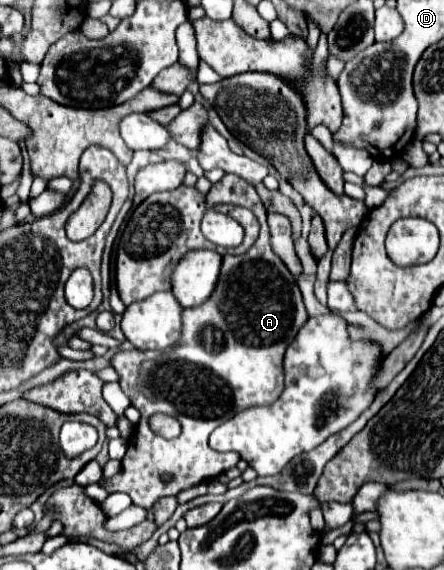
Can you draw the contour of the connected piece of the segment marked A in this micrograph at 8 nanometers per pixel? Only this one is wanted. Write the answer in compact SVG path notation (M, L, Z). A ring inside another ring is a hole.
M226 174L220 182L216 182L210 192L206 194L206 200L210 206L214 204L234 204L244 206L252 210L260 222L260 236L254 242L254 246L242 254L242 256L224 256L220 282L210 296L210 300L196 308L186 308L182 312L182 338L180 344L174 350L166 350L160 354L152 352L118 352L112 360L112 366L120 374L120 386L132 400L132 406L140 410L142 418L138 426L134 428L134 434L130 438L126 456L122 458L122 470L112 480L102 480L104 488L108 492L126 492L134 504L150 510L150 506L156 502L156 498L162 496L174 496L180 490L186 490L194 484L200 484L204 478L214 478L228 468L234 468L240 456L236 452L216 452L208 446L208 436L212 430L220 424L224 424L228 418L238 414L240 410L246 410L248 406L268 406L280 398L284 392L284 352L290 346L292 338L296 338L298 330L308 320L308 312L302 302L300 288L296 286L296 278L286 270L284 262L274 254L270 246L270 230L266 222L266 208L256 194L256 190L244 182L236 174ZM152 414L168 414L174 416L182 424L182 434L174 440L160 438L150 430L150 416ZM170 474L170 480L166 482L162 476Z

